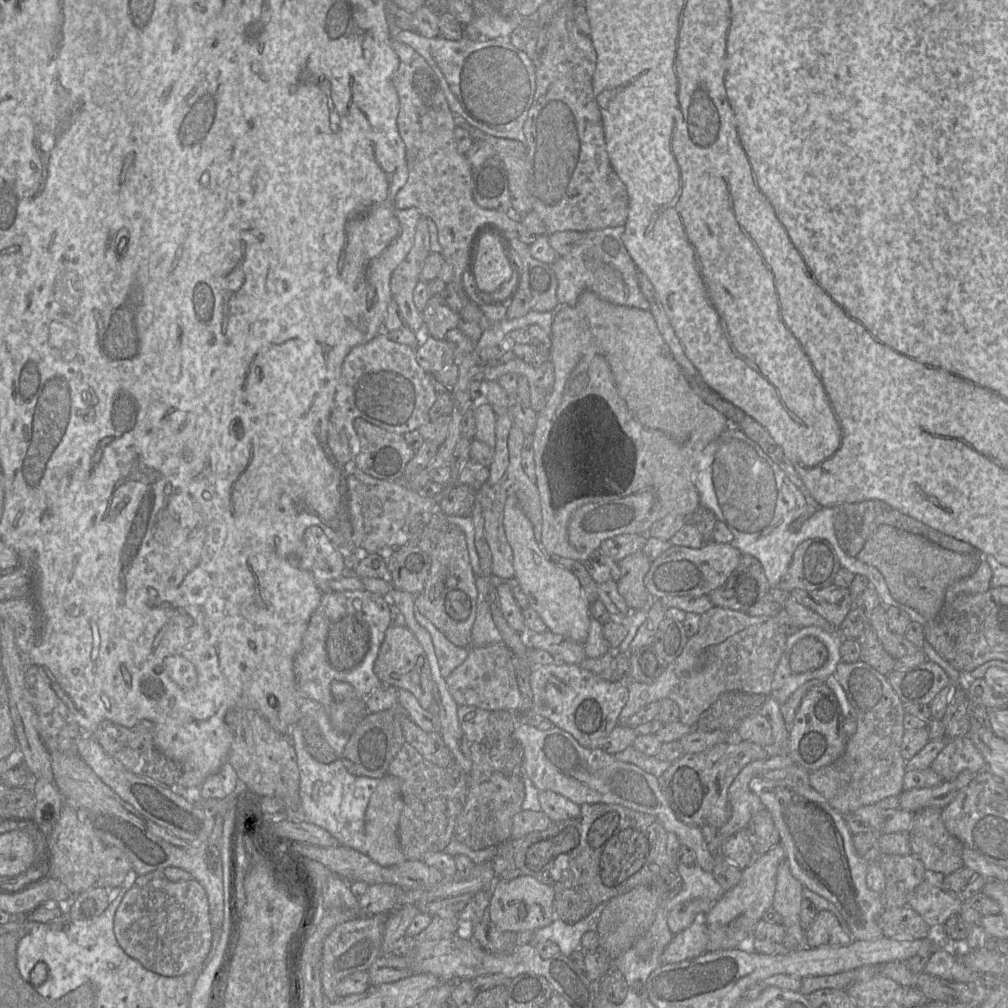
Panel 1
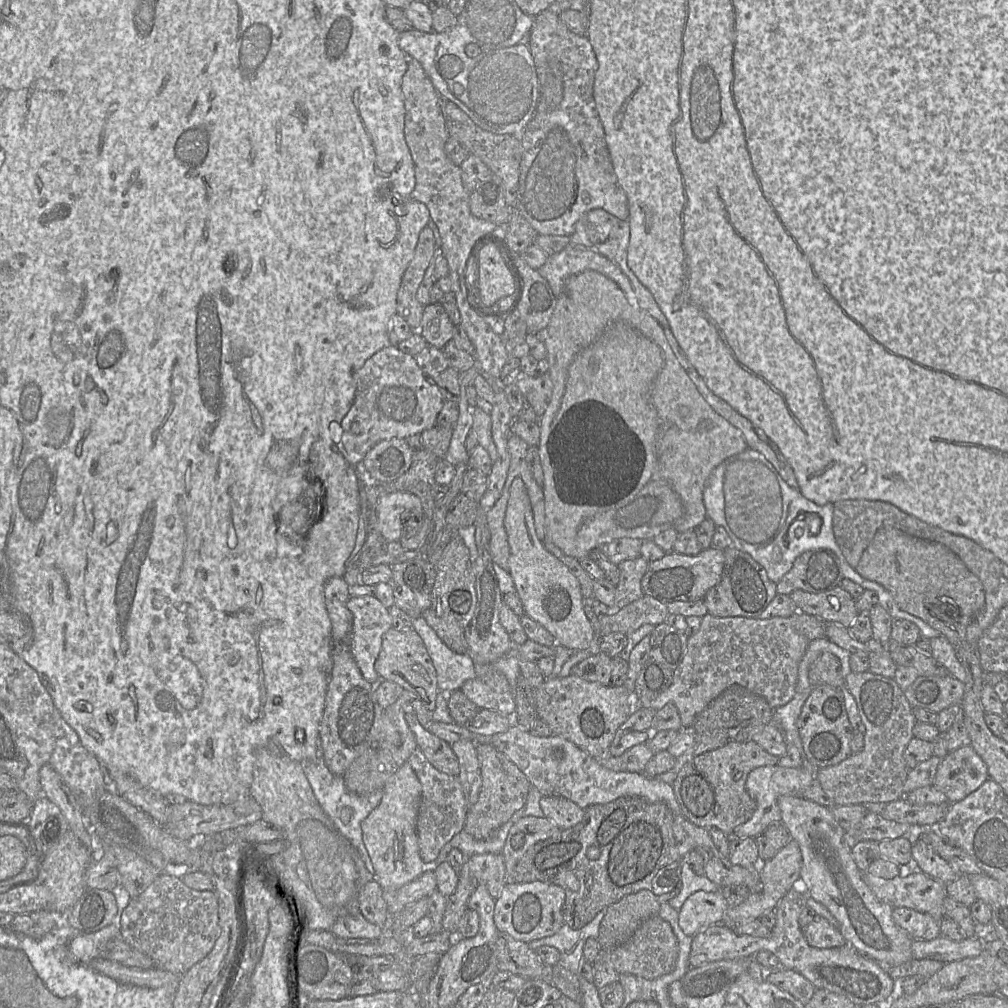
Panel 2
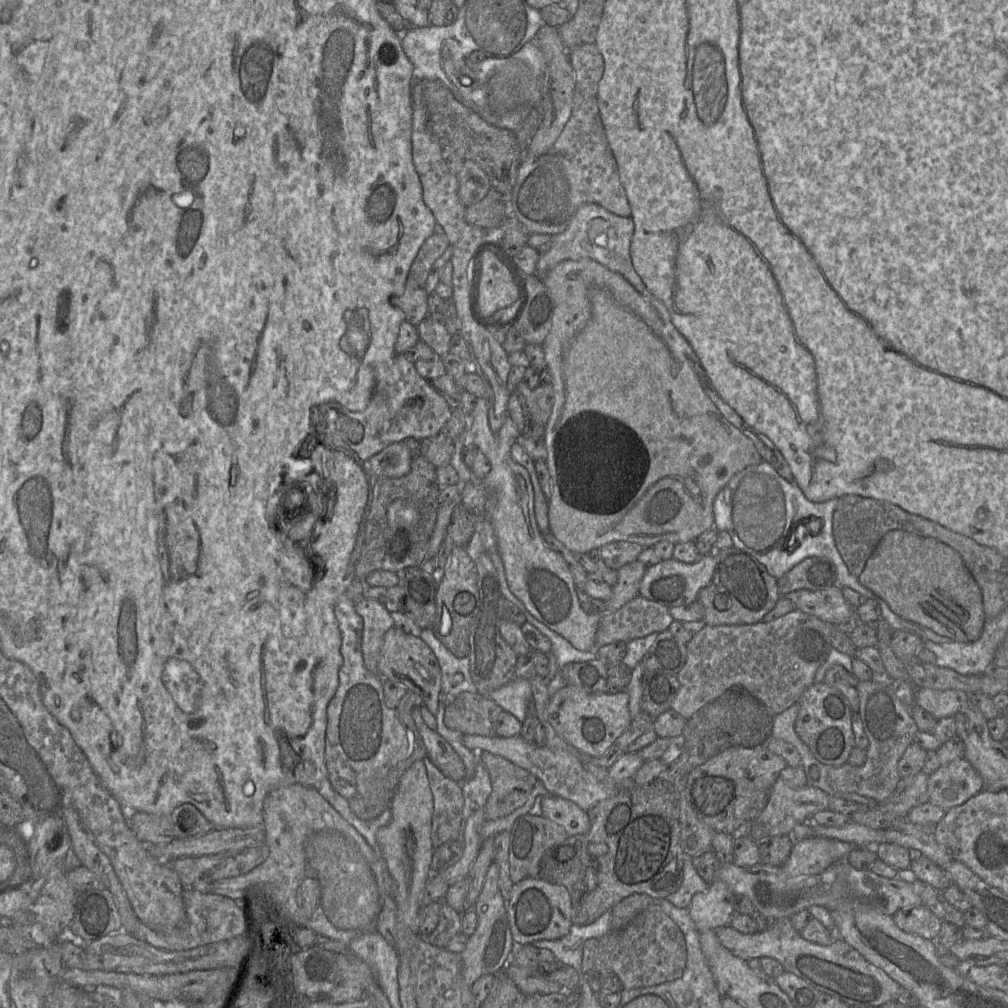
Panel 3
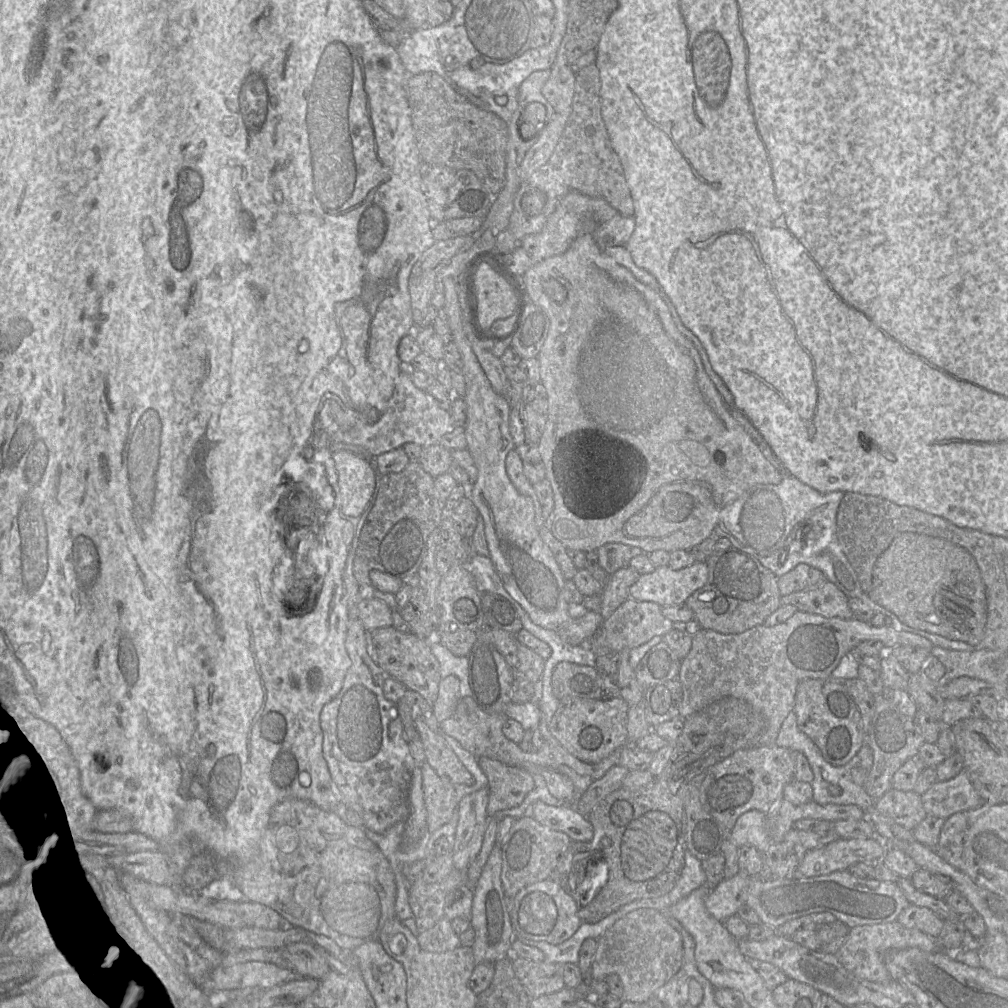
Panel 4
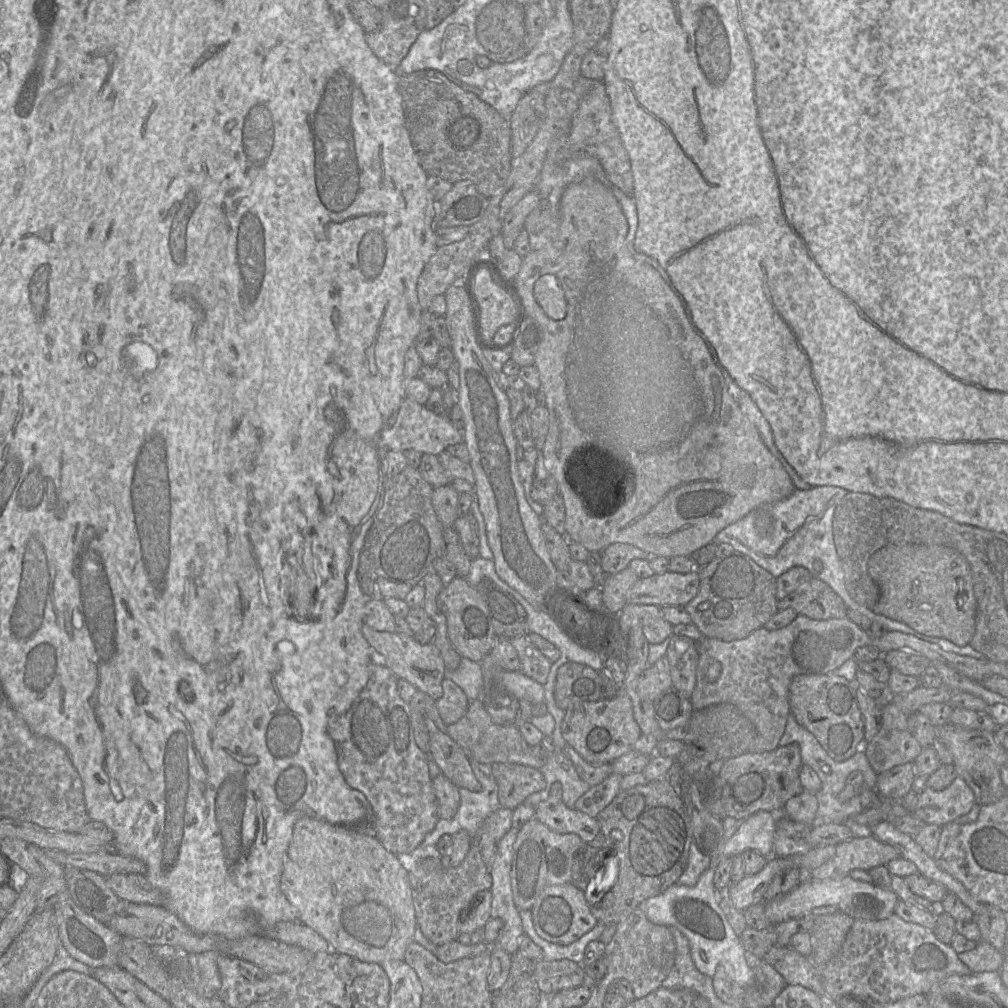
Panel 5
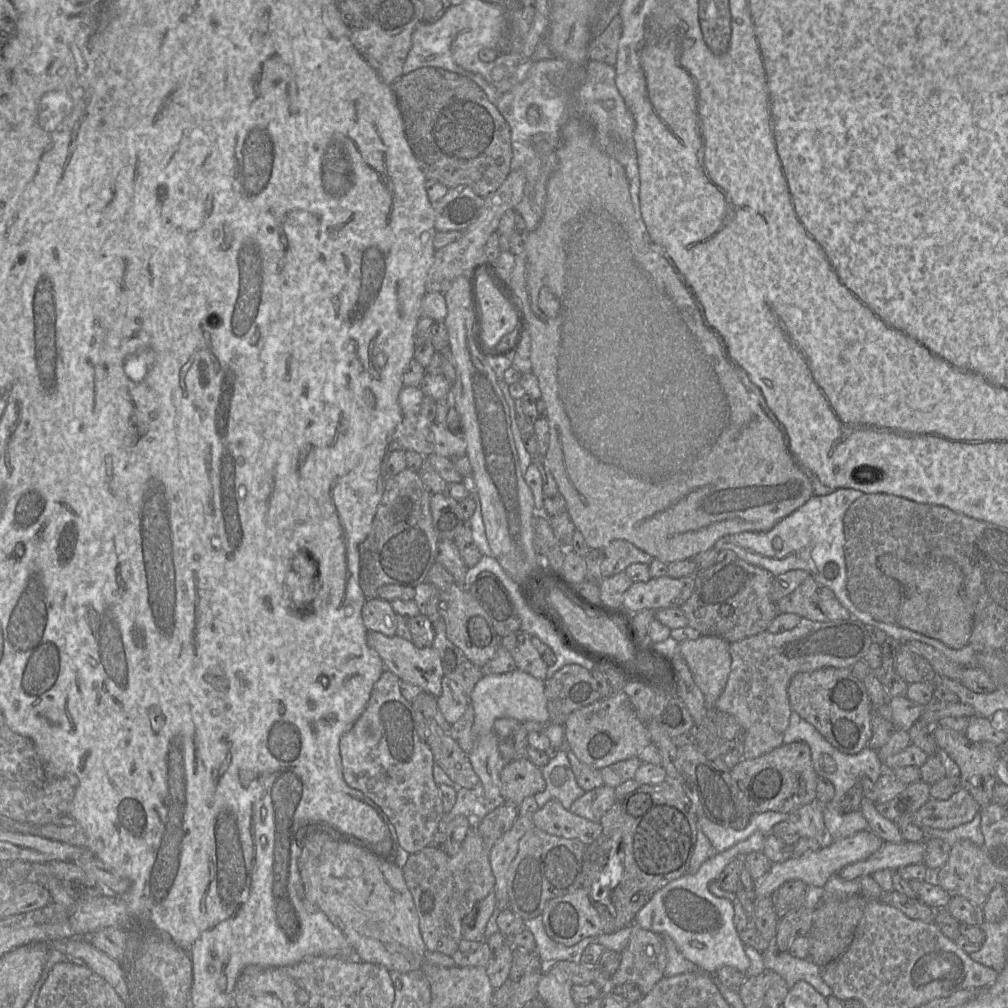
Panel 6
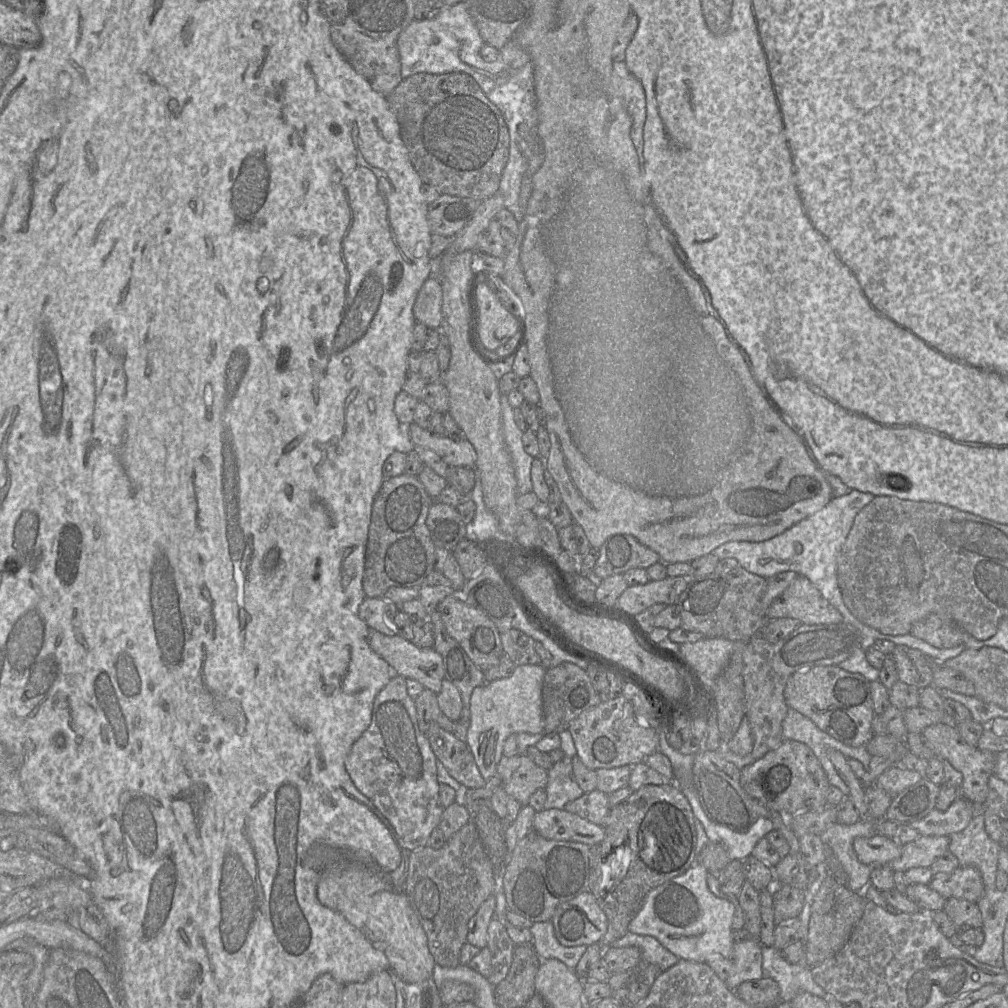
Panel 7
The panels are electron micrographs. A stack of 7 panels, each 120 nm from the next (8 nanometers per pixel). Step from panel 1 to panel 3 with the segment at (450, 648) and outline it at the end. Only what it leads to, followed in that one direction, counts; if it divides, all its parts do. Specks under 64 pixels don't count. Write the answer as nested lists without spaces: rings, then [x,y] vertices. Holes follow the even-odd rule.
[[[424,629],[420,632],[420,638],[431,648],[436,658],[438,659],[441,669],[441,694],[448,694],[448,696],[457,697],[461,692],[477,692],[476,686],[470,674],[470,660],[469,657],[457,658],[455,657],[434,635],[431,629]],[[456,673],[462,673],[464,680],[459,684],[453,683],[453,676]]]

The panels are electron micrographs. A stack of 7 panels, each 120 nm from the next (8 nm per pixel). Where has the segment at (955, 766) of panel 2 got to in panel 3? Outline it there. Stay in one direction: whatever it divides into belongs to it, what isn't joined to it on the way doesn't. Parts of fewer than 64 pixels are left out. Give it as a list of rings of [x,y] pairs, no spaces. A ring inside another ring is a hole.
[[[964,758],[940,766],[928,779],[928,801],[944,811],[967,802],[983,790],[983,781]]]

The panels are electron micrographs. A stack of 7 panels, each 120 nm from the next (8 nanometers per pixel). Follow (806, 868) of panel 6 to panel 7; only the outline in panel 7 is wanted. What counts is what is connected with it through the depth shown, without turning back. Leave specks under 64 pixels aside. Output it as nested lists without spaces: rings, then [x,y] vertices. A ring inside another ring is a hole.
[[[877,833],[868,838],[856,838],[853,848],[858,860],[870,866],[887,865],[901,855],[901,844],[896,839]]]

